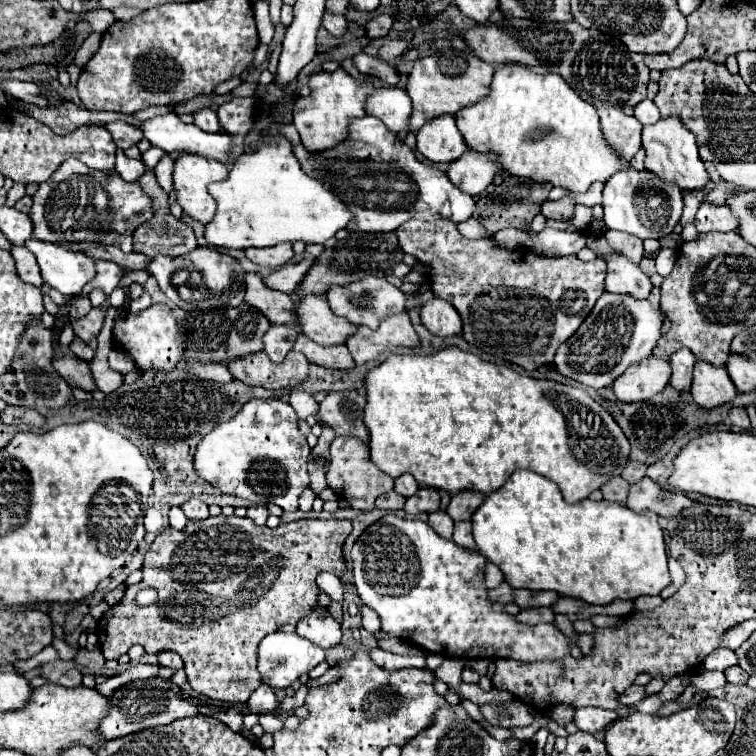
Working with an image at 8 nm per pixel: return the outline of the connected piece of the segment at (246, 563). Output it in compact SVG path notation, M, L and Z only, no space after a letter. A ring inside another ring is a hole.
M209 516L205 520L189 520L185 528L175 530L175 528L165 528L151 544L151 548L145 554L143 560L143 580L139 584L133 584L127 588L123 600L115 606L111 606L105 616L97 622L97 638L99 638L99 648L103 650L103 656L107 660L111 658L119 658L121 654L127 654L127 650L133 644L141 644L145 648L145 652L149 654L157 654L163 650L173 650L177 652L183 662L185 662L185 672L187 672L187 682L189 686L213 700L225 700L225 702L247 702L251 692L261 684L261 674L257 670L257 646L261 642L261 638L265 638L267 634L273 634L277 630L283 628L283 624L297 624L297 620L301 620L301 616L305 616L305 612L309 612L309 608L313 608L317 604L317 584L315 578L319 572L333 572L335 576L341 576L345 570L345 562L341 556L341 548L345 538L351 534L351 520L295 520L289 524L281 524L277 528L269 528L269 526L257 526L251 518L239 518L239 516ZM141 588L155 588L159 592L159 598L155 604L147 606L147 608L135 608L135 594Z

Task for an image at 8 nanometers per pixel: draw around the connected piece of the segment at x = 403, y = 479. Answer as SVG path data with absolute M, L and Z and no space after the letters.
M403 474L403 476L395 478L395 492L399 492L405 498L413 496L417 492L417 488L419 488L419 484L411 474Z

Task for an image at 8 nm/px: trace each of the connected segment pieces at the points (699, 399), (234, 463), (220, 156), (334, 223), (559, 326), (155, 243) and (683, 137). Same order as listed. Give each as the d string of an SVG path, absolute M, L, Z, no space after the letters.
M697 360L691 394L701 408L717 408L725 402L731 402L737 394L737 388L729 380L729 374L723 366L713 366L705 360Z
M253 398L227 422L213 428L197 444L197 474L219 488L255 504L277 504L283 510L297 510L299 494L309 486L309 446L297 428L297 414L291 404L277 398Z
M169 112L163 116L155 116L149 120L141 120L139 122L139 130L143 132L143 136L151 142L151 146L157 146L161 150L165 150L167 154L171 152L189 152L189 154L199 154L205 158L215 158L219 162L229 162L233 164L237 158L231 158L231 148L233 148L233 136L227 132L201 132L201 128L197 128L195 124L185 124L177 118L177 114Z
M275 122L265 136L273 136L277 144L265 144L265 148L259 148L253 156L237 160L225 182L209 184L209 194L217 200L217 216L205 228L209 244L237 250L251 246L265 248L295 240L323 244L353 218L349 208L337 200L333 192L301 170L291 152L291 142L279 134L279 124L281 122Z
M409 220L409 222L401 224L401 228L397 228L395 232L397 232L397 238L399 238L399 244L401 244L403 252L415 256L419 260L419 264L423 264L429 270L429 282L431 282L433 294L437 298L443 298L449 304L453 304L455 310L459 312L459 316L463 320L463 338L469 344L477 346L479 350L489 352L493 356L499 356L499 358L503 358L503 360L507 360L511 364L517 364L521 368L525 368L525 370L537 370L539 366L553 364L553 358L555 358L557 348L577 332L577 328L583 324L583 320L593 310L593 304L597 302L597 298L605 292L605 270L607 268L605 268L605 260L603 258L597 258L597 260L591 260L591 262L583 262L577 256L549 258L549 256L539 256L539 254L529 252L529 250L507 250L507 248L501 248L491 238L487 238L487 240L469 240L469 238L461 236L459 230L457 230L457 224L453 224L451 220L437 220L437 224L429 224L429 222L423 222L423 220Z
M145 172L137 184L143 188L143 192L151 198L153 202L153 218L147 222L147 224L141 224L135 232L133 232L133 250L135 252L141 252L149 258L153 256L183 256L191 250L197 248L197 238L195 238L195 232L181 220L181 218L175 218L171 212L169 212L169 196L161 190L161 186L157 182L153 182L153 172Z
M671 114L667 118L659 118L659 122L645 126L643 128L643 148L647 152L645 168L649 172L661 176L661 180L669 180L683 190L697 190L697 188L703 188L707 184L709 174L699 158L695 136L681 122L681 118L677 114Z

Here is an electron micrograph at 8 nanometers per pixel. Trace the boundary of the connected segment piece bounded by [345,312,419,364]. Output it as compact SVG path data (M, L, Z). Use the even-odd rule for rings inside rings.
M401 312L381 320L377 330L357 326L355 334L347 338L345 346L349 348L355 364L365 364L369 360L375 360L383 350L391 346L405 346L405 348L419 346L419 336L413 330L407 312Z

